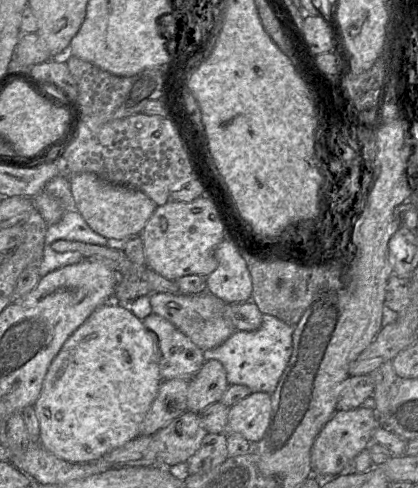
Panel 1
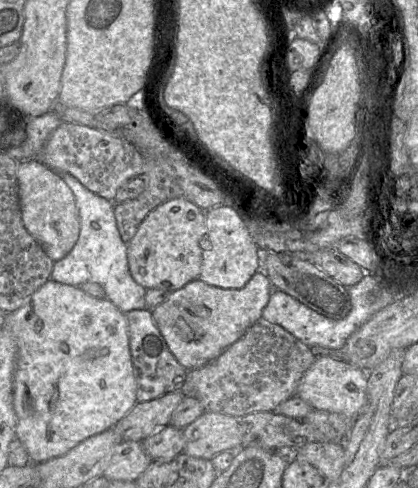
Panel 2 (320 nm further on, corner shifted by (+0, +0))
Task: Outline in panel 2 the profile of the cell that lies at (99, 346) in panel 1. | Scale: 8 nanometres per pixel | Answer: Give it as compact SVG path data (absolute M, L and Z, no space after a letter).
M48 279L17 310L6 313L2 326L16 343L16 361L13 375L13 407L17 417L15 437L27 450L33 463L43 463L60 457L89 437L100 434L115 426L137 403L136 379L129 346L128 323L125 313L107 298L97 299L82 291L78 286L62 284Z

